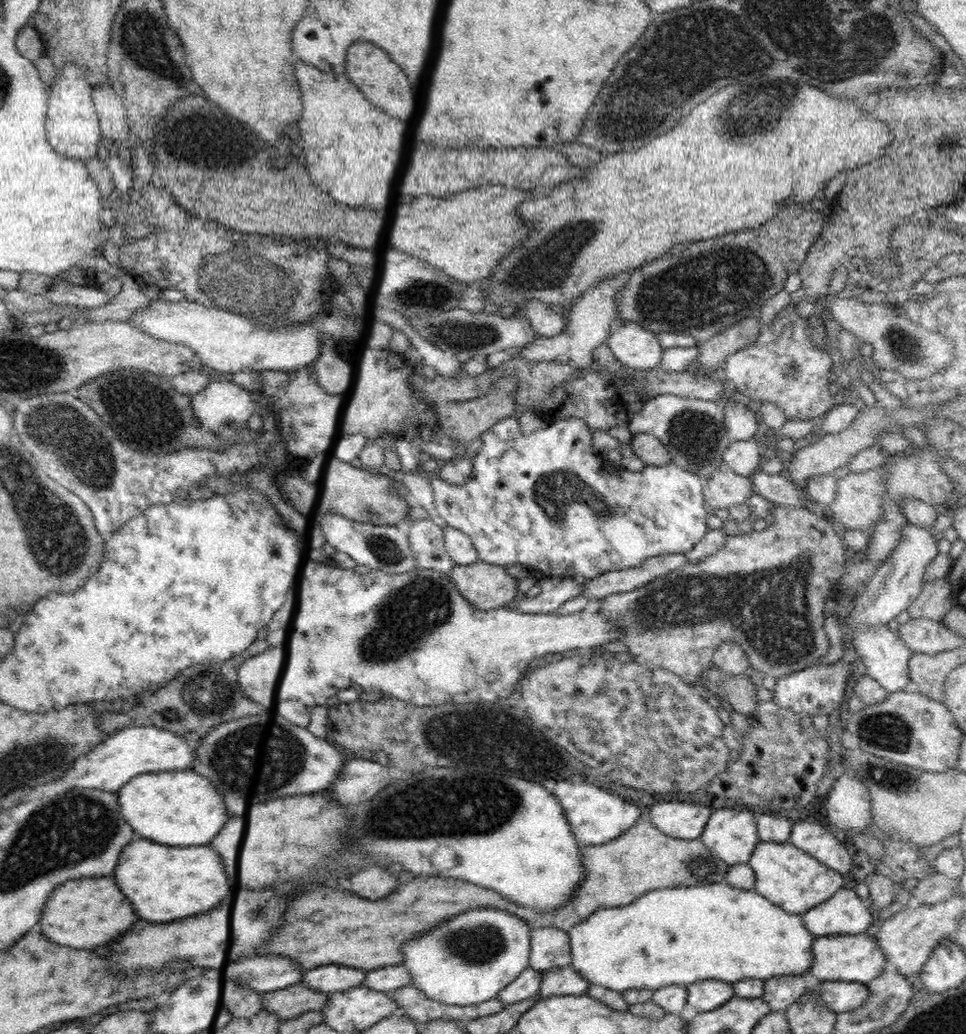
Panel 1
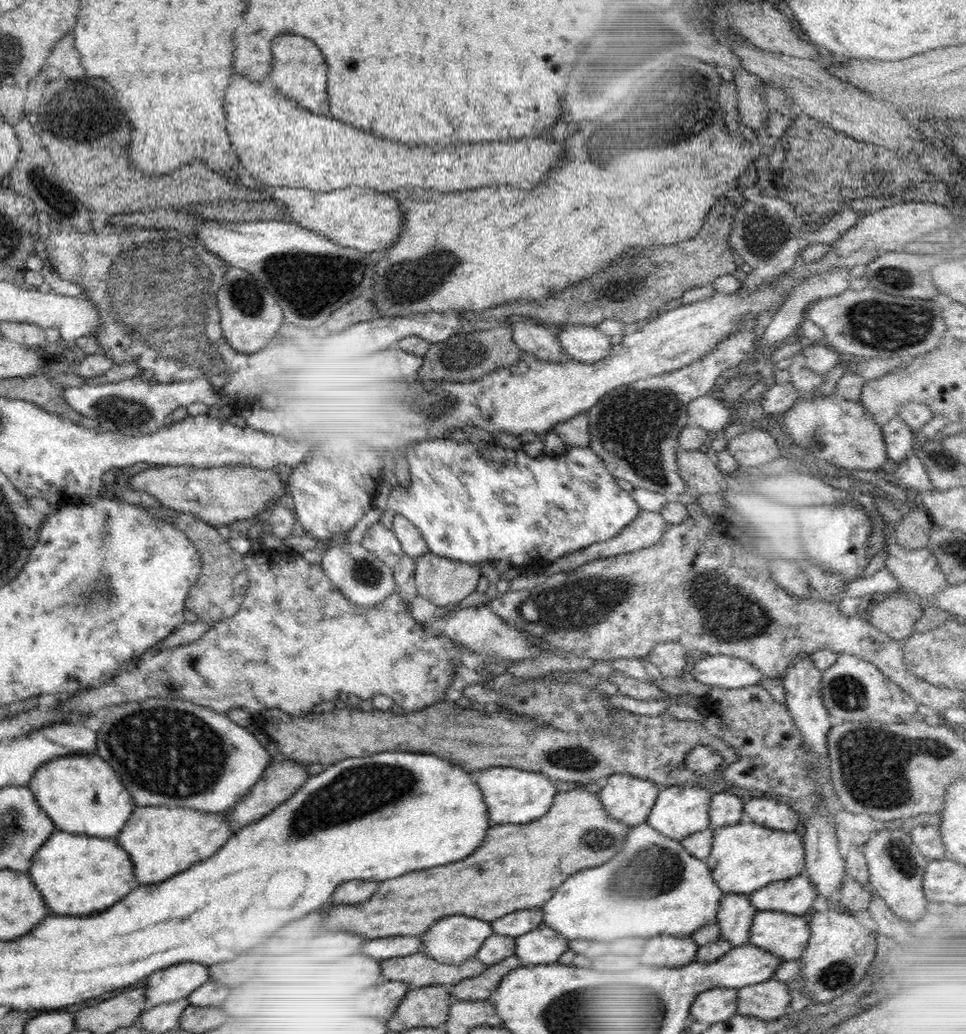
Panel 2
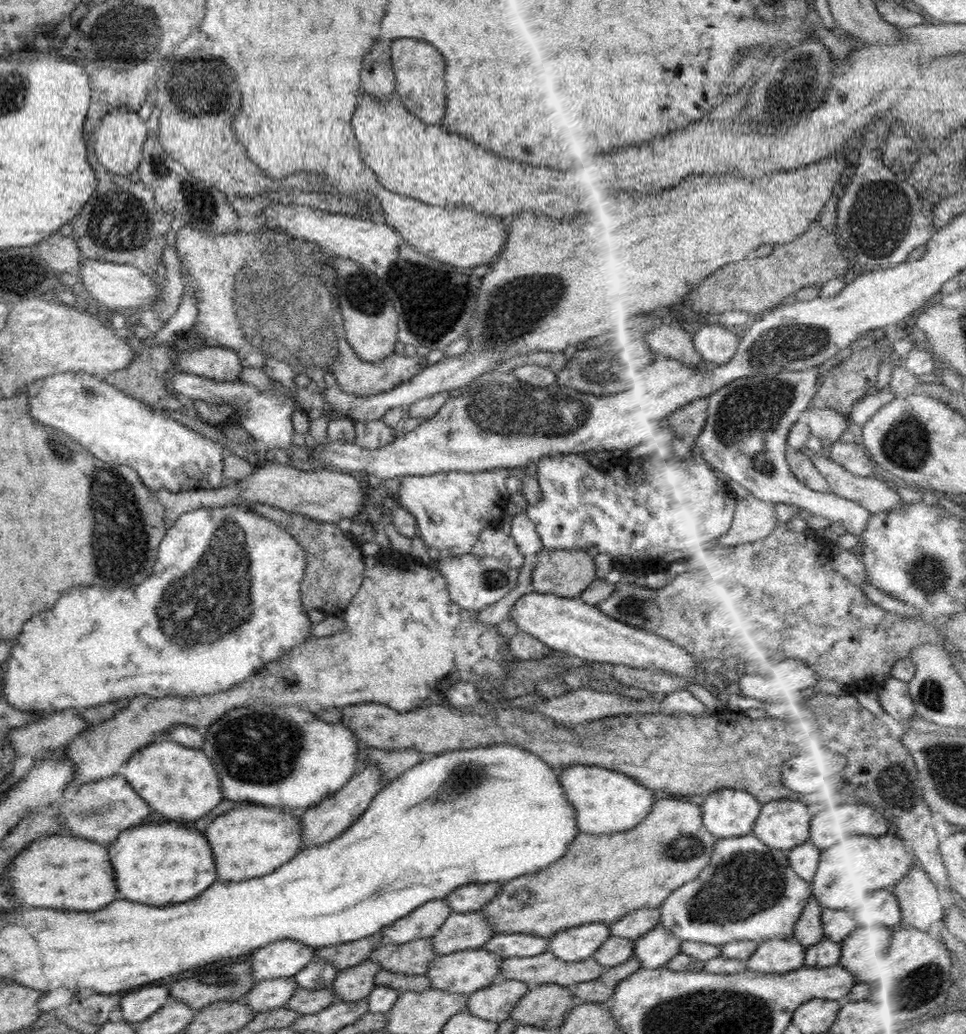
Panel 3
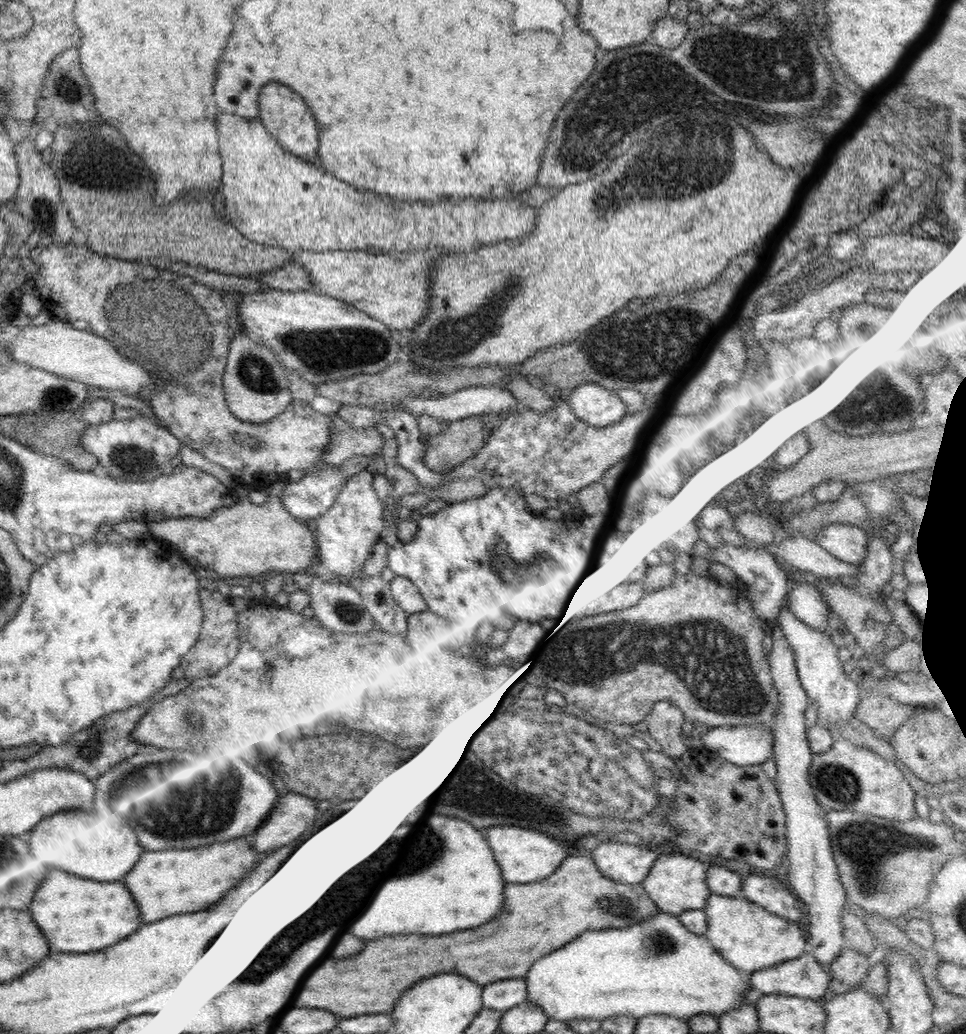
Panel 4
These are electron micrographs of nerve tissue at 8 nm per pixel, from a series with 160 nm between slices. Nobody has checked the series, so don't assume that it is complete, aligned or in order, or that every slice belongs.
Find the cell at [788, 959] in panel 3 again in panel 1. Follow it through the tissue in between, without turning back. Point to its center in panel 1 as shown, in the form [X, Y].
[704, 995]

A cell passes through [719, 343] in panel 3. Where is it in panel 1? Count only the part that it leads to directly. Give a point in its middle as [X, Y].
[635, 346]

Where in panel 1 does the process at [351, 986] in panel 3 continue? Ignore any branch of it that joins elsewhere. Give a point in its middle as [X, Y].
[263, 1030]

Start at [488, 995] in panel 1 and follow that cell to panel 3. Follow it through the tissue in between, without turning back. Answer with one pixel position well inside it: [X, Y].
[578, 943]

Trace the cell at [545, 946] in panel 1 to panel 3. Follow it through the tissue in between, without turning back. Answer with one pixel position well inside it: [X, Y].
[637, 923]

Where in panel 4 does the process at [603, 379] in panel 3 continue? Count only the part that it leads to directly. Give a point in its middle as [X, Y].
[463, 438]

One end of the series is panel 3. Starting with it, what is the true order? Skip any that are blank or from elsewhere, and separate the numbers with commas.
3, 2, 4, 1

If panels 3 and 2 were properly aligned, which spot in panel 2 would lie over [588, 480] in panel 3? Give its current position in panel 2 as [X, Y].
[465, 476]

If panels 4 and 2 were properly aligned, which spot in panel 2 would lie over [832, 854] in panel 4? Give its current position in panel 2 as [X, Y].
[834, 765]

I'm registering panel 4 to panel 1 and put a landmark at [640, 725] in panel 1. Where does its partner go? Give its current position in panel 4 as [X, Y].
[585, 765]

